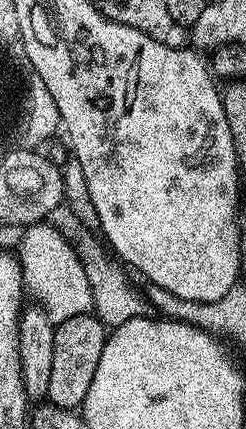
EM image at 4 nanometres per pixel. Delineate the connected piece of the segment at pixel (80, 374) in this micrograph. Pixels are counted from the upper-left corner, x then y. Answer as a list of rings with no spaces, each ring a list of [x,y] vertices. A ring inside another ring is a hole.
[[[93,312],[76,315],[55,324],[52,376],[46,392],[49,404],[74,411],[84,403],[88,387],[92,387],[92,375],[96,375],[96,366],[100,364],[100,351],[104,351],[107,336],[107,326]]]

